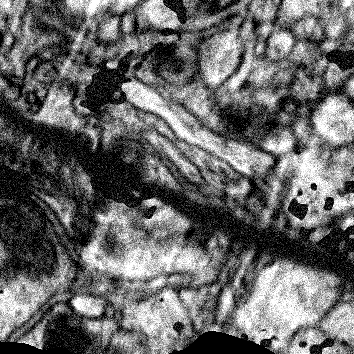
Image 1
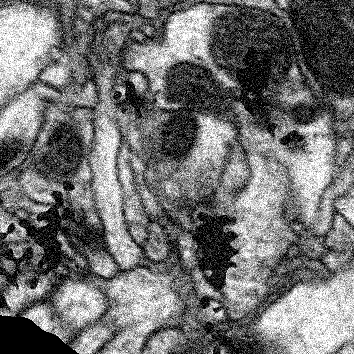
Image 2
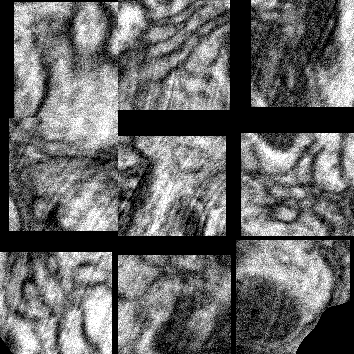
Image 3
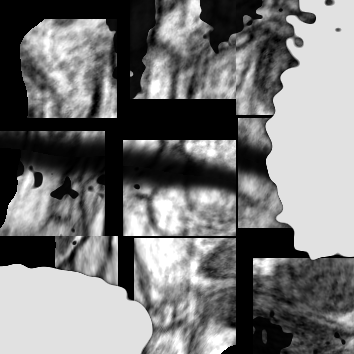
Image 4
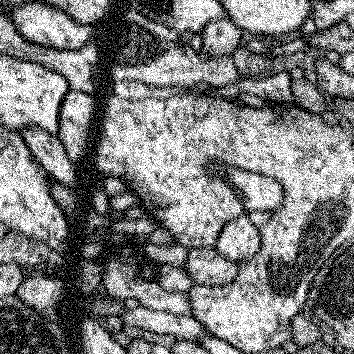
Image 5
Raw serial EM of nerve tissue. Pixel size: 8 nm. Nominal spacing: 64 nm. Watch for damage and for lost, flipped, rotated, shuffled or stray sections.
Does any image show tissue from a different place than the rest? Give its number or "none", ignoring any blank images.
none

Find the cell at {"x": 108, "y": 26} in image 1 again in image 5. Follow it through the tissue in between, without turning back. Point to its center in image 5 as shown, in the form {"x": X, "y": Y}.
{"x": 221, "y": 38}

